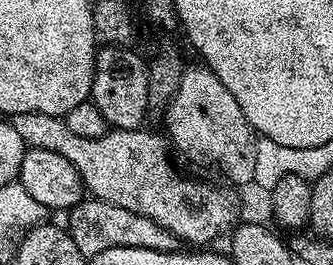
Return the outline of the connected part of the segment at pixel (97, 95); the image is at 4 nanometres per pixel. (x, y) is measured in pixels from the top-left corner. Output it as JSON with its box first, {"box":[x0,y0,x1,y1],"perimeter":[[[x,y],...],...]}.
{"box":[89,47,151,129],"perimeter":[[[102,47],[94,58],[94,78],[89,100],[104,115],[107,126],[114,129],[137,129],[143,124],[146,109],[151,108],[148,95],[146,61],[130,47]]]}

